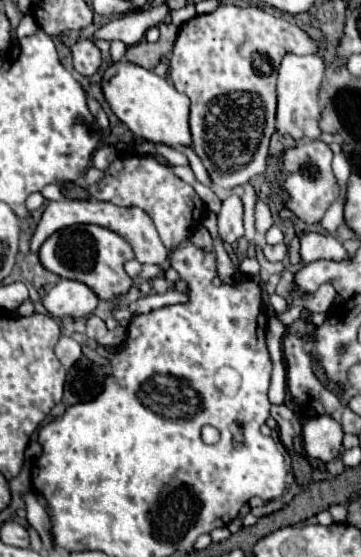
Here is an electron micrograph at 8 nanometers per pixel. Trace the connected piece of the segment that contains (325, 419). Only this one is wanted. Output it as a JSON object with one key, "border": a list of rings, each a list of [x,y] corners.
{"border":[[[330,415],[312,417],[304,425],[306,455],[312,459],[320,459],[320,461],[328,463],[340,455],[342,437],[344,437],[342,425],[334,417],[330,417]]]}

